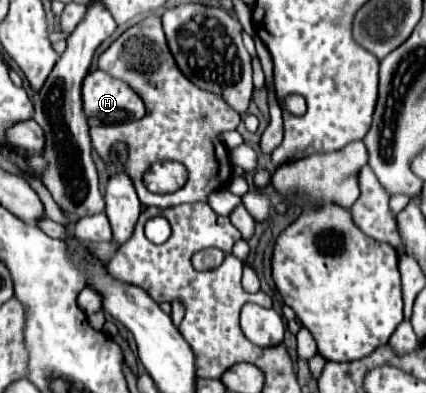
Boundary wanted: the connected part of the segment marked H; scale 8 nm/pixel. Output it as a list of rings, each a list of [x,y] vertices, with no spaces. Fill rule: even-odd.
[[[93,70],[81,84],[81,100],[89,126],[109,126],[145,116],[141,98],[121,80]]]

